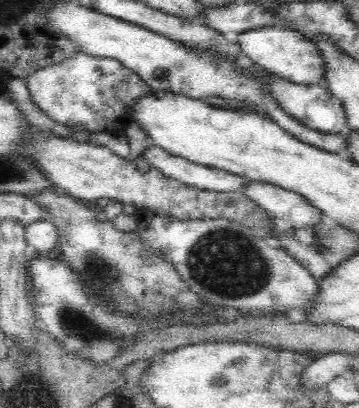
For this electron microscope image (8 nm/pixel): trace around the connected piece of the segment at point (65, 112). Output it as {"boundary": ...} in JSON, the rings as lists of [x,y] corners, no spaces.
{"boundary":[[[82,51],[58,64],[38,69],[27,78],[27,85],[34,105],[49,119],[73,128],[83,127],[90,133],[121,134],[131,121],[128,108],[152,91],[117,60],[94,57]]]}

